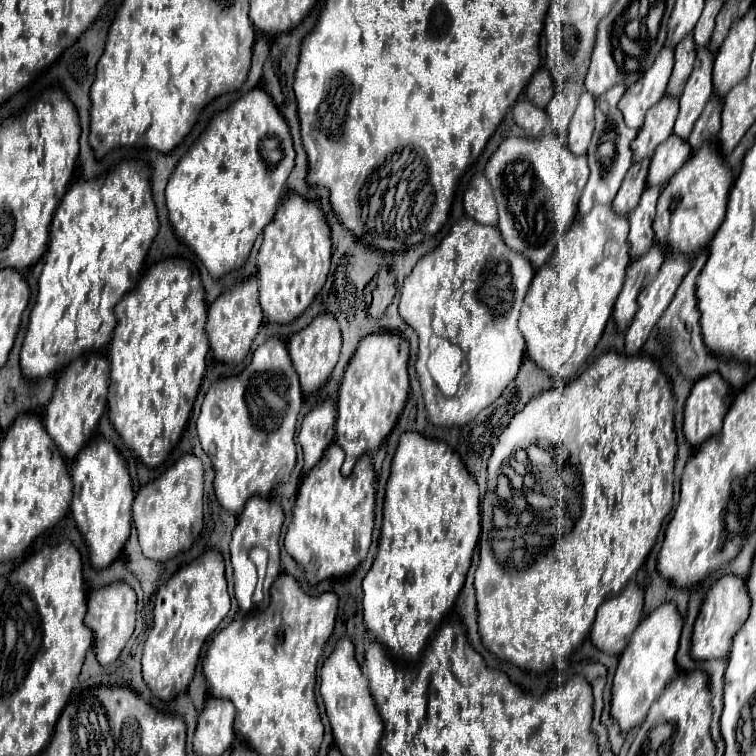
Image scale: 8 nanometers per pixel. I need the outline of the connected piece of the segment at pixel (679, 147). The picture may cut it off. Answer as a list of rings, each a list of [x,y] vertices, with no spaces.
[[[671,135],[667,141],[663,141],[657,147],[657,153],[651,159],[647,183],[663,187],[669,181],[669,177],[685,163],[689,155],[691,155],[691,145],[679,139],[677,135]]]

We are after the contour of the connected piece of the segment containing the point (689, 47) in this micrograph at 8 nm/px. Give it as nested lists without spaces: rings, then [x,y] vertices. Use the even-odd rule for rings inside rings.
[[[689,33],[675,47],[675,69],[673,69],[669,87],[667,87],[667,91],[671,95],[675,95],[675,93],[681,95],[683,85],[689,79],[689,73],[693,69],[693,63],[695,63],[695,41],[693,41],[693,33]]]

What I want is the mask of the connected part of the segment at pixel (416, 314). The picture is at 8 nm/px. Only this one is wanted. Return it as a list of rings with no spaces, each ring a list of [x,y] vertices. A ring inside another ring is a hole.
[[[463,217],[451,227],[439,247],[421,257],[405,277],[399,315],[419,335],[417,377],[433,425],[467,425],[515,379],[525,355],[525,339],[517,329],[517,319],[533,273],[525,257],[505,247],[497,227]],[[433,335],[453,341],[463,351],[469,367],[453,399],[441,393],[427,371],[429,339]]]

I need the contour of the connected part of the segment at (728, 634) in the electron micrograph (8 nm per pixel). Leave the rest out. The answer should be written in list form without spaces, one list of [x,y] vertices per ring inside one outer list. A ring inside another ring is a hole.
[[[727,573],[719,577],[709,593],[705,595],[705,601],[701,605],[699,617],[695,621],[695,631],[693,631],[693,647],[691,647],[691,657],[697,661],[703,659],[725,659],[731,649],[731,641],[735,633],[743,627],[743,621],[749,617],[749,593],[745,587],[745,581],[733,573]]]

